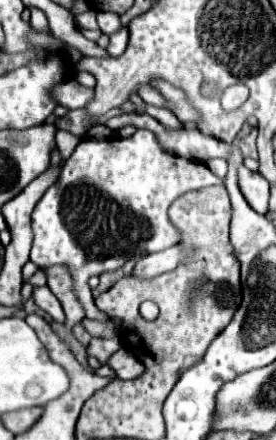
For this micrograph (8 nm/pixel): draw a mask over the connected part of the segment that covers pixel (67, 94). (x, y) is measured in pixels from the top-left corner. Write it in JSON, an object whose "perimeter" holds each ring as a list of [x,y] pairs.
{"perimeter":[[[70,78],[70,82],[62,82],[62,86],[58,88],[58,104],[70,110],[84,108],[92,100],[94,100],[94,88],[86,88],[78,84],[74,78]]]}

